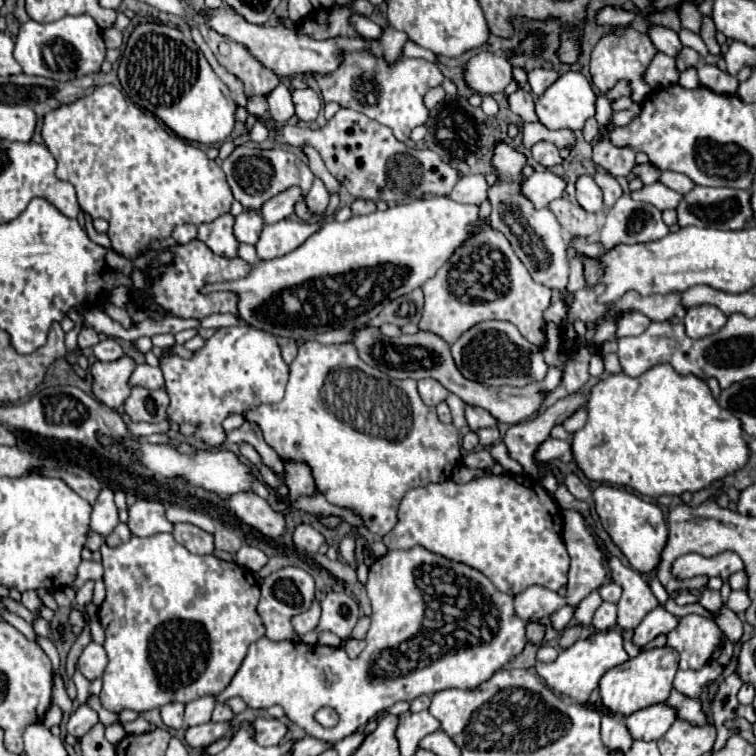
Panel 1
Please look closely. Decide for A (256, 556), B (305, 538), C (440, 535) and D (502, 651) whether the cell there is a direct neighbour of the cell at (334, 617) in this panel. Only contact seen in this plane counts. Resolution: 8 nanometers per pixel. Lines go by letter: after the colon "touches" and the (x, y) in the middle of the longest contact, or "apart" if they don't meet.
A: apart
B: apart
C: apart
D: touches (308, 643)

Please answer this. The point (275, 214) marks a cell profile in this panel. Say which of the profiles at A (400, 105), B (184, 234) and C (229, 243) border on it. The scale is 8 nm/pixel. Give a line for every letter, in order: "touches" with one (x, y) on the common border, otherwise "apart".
A: apart
B: apart
C: apart

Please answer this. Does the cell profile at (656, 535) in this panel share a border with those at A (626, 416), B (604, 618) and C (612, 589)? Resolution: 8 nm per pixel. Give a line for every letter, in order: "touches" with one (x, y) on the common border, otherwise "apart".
A: touches (630, 490)
B: apart
C: apart

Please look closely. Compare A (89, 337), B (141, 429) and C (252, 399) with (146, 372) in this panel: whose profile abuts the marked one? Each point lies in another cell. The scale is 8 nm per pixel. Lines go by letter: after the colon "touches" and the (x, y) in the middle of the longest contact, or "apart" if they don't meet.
A: apart
B: apart
C: touches (163, 376)

